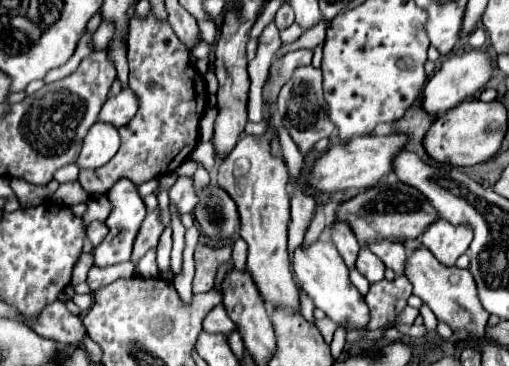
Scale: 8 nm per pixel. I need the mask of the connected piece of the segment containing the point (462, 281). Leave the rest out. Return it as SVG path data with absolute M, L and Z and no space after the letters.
M423 245L419 249L415 249L413 253L407 255L405 259L405 277L411 281L413 285L413 295L417 295L419 299L423 299L423 303L427 303L431 307L431 311L435 313L435 317L439 321L445 321L451 329L453 329L453 339L465 339L469 333L473 335L473 341L479 341L489 313L485 313L479 297L477 297L477 289L475 289L475 281L473 275L467 269L445 269L445 265L441 265L433 253L429 253L429 249L425 249Z

